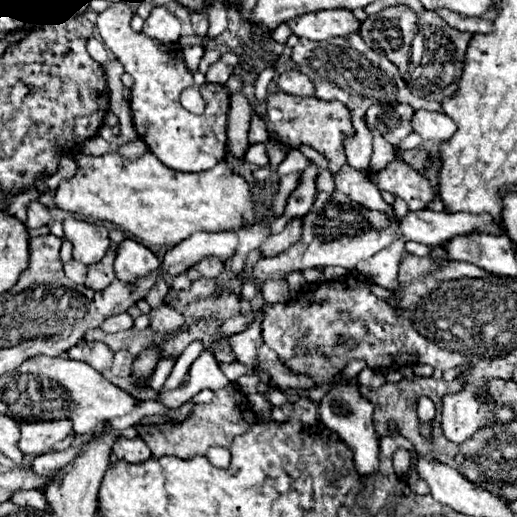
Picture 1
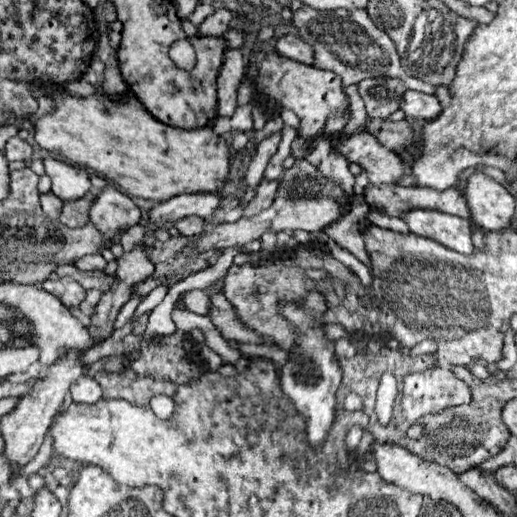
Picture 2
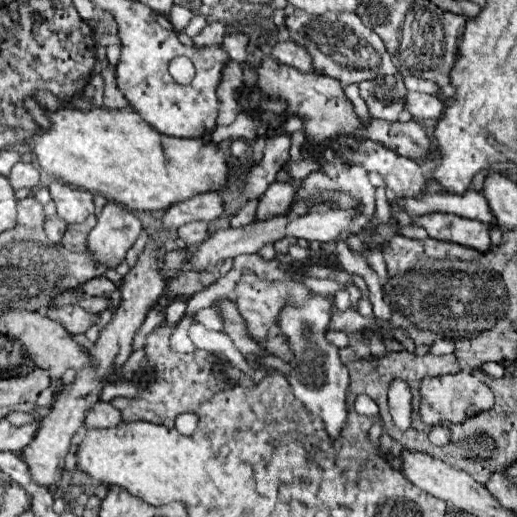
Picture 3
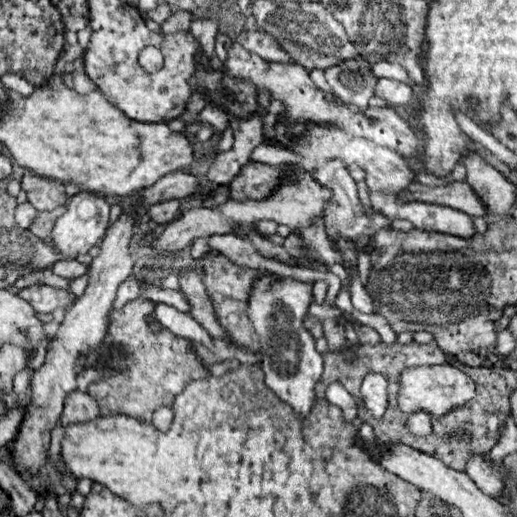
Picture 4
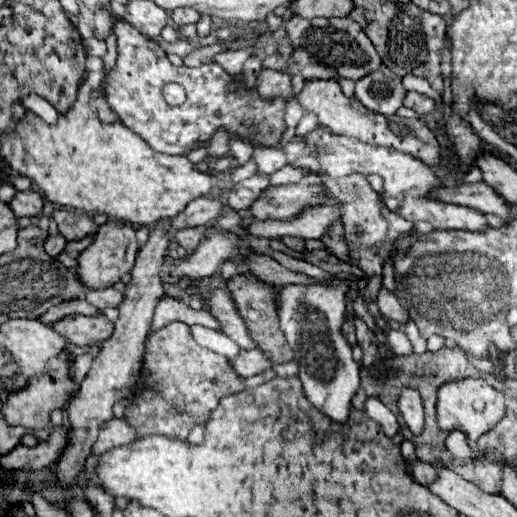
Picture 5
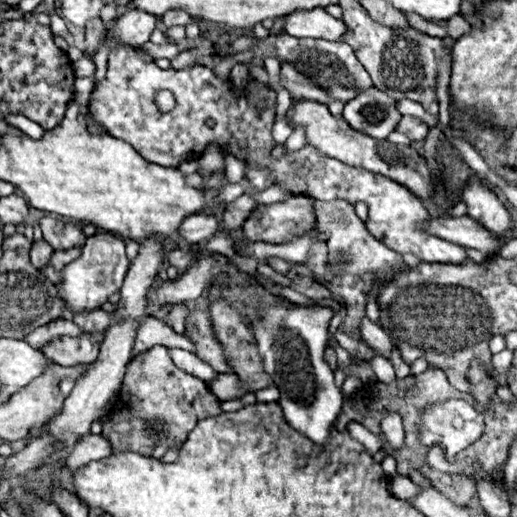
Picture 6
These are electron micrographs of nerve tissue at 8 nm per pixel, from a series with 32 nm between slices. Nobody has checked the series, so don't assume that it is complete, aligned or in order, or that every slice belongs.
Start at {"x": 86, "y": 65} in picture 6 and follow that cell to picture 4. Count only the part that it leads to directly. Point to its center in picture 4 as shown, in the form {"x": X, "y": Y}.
{"x": 72, "y": 24}

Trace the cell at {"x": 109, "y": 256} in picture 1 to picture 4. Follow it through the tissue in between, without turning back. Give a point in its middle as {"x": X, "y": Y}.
{"x": 45, "y": 220}

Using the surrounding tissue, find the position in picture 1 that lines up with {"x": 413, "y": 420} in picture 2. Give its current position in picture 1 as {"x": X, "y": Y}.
{"x": 460, "y": 444}

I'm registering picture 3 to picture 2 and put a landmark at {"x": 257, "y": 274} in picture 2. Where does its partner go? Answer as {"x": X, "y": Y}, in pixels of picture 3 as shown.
{"x": 266, "y": 286}

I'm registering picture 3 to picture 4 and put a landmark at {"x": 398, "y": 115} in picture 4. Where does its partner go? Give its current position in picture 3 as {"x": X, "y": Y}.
{"x": 426, "y": 128}

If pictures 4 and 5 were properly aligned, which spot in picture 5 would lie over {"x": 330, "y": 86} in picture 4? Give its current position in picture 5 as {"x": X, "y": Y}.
{"x": 359, "y": 98}

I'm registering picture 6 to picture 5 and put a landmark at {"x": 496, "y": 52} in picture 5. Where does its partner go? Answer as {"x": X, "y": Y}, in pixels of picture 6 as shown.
{"x": 496, "y": 76}

